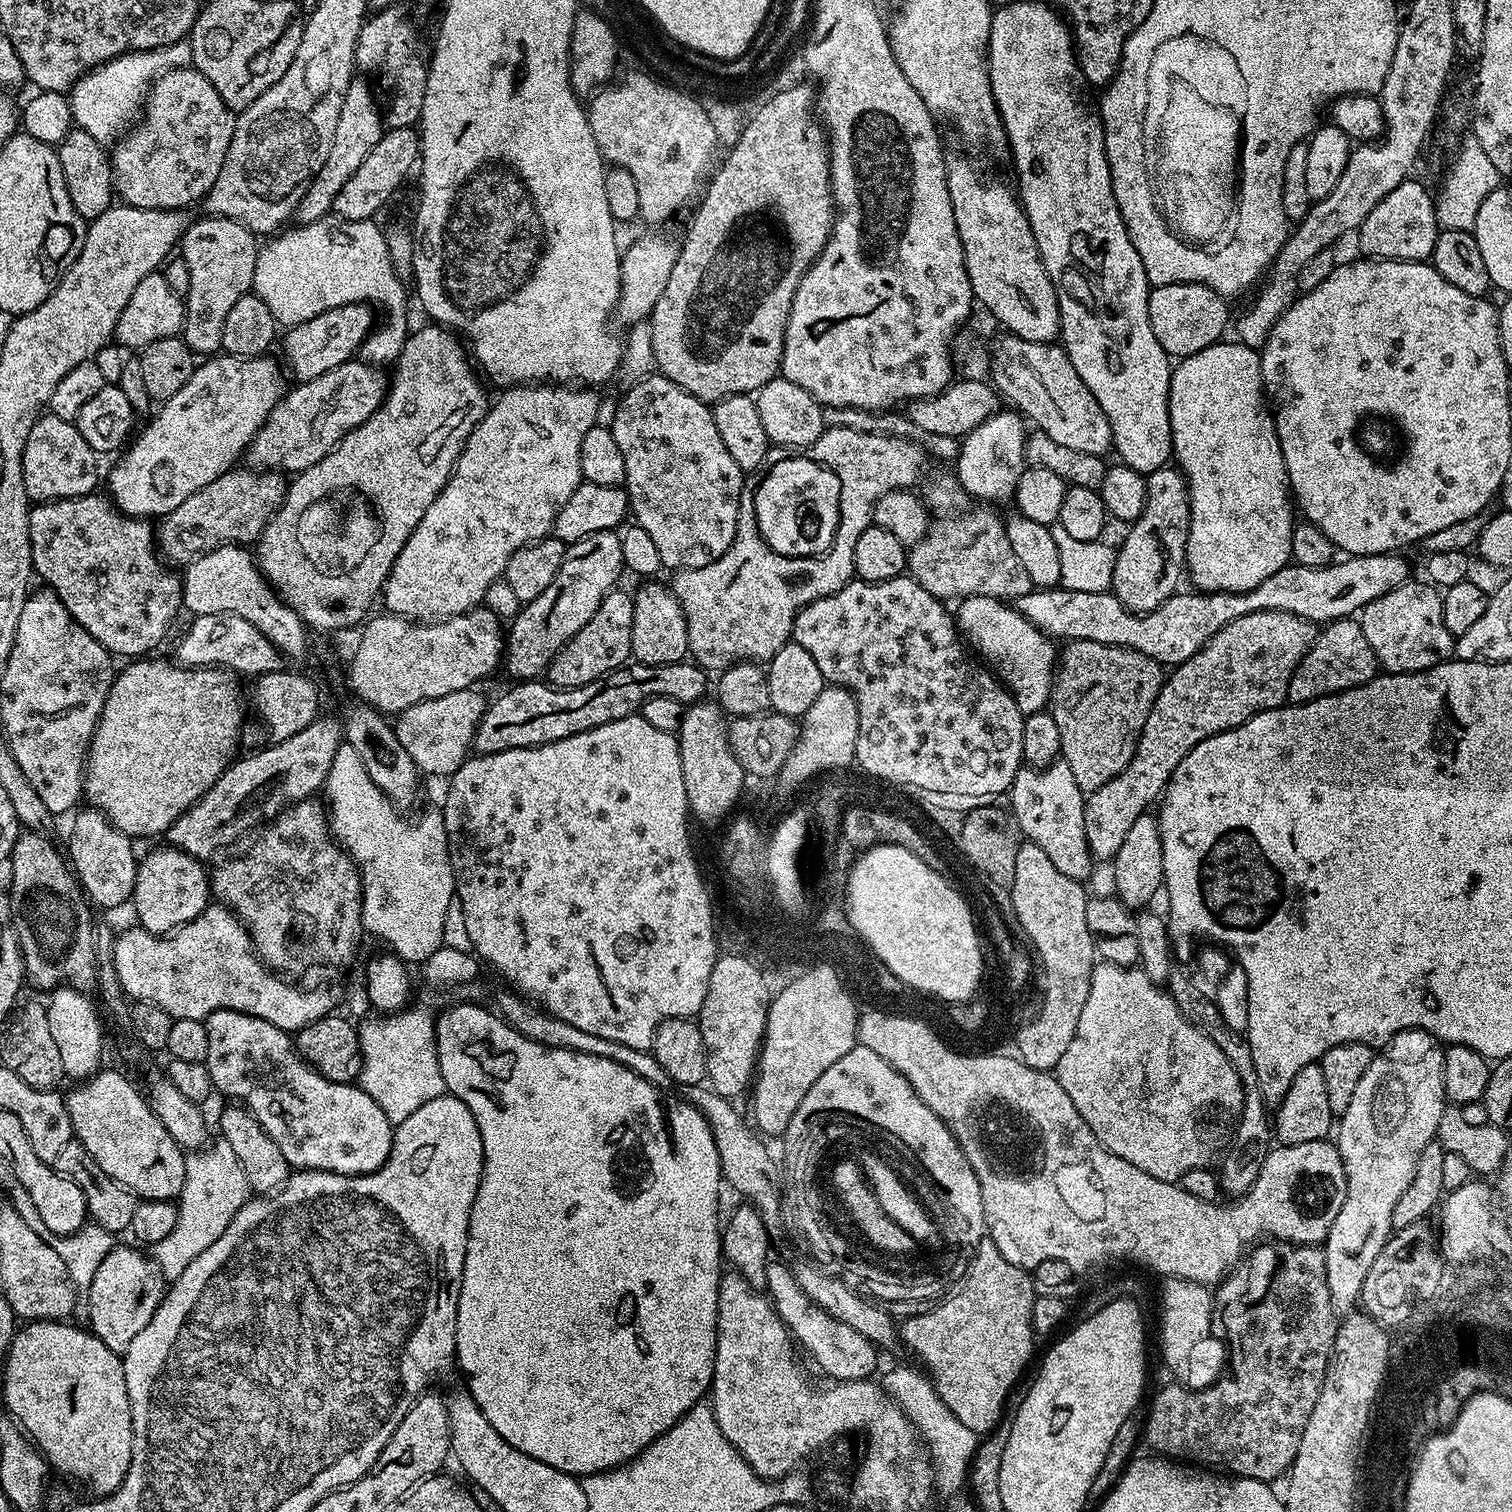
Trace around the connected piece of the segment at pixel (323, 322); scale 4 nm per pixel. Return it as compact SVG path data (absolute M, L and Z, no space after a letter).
M369 303L347 304L334 310L326 310L318 314L318 318L291 325L285 331L288 333L284 336L284 356L282 355L291 379L293 376L293 381L305 384L310 382L310 378L318 378L318 374L326 374L353 359L359 353L364 340L374 331L372 312L374 308Z

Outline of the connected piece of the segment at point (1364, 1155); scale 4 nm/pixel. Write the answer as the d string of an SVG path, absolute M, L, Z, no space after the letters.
M1421 1028L1400 1032L1386 1045L1386 1050L1373 1055L1370 1066L1366 1066L1366 1074L1362 1074L1358 1087L1350 1097L1350 1106L1339 1113L1334 1128L1334 1143L1344 1163L1348 1189L1346 1202L1342 1202L1342 1210L1338 1210L1338 1218L1334 1218L1334 1226L1330 1226L1322 1245L1330 1298L1337 1317L1343 1318L1357 1307L1366 1274L1370 1274L1374 1258L1378 1258L1382 1246L1386 1246L1388 1237L1394 1231L1394 1206L1398 1206L1398 1198L1402 1198L1406 1186L1410 1186L1422 1150L1426 1150L1426 1146L1437 1139L1438 1122L1442 1122L1446 1107L1442 1082L1443 1061L1444 1048L1429 1032L1423 1032Z

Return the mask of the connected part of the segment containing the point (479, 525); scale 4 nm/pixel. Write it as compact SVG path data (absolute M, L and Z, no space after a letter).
M533 382L513 386L499 393L500 397L495 397L494 403L489 407L488 412L478 422L478 426L470 434L470 438L464 443L464 448L460 452L460 457L456 459L456 464L452 467L452 474L449 476L446 486L430 502L430 510L422 514L422 522L410 534L406 546L398 554L394 562L392 572L388 575L388 580L382 589L382 604L393 616L406 616L409 620L417 622L431 622L433 620L446 620L449 616L457 616L463 612L468 612L471 608L483 605L486 590L495 580L501 579L510 562L510 558L519 548L524 548L528 544L534 544L537 540L543 540L549 535L556 521L558 510L570 502L570 494L578 490L578 486L584 480L582 466L580 465L580 455L582 454L582 438L590 434L590 430L597 427L600 416L600 400L595 396L595 391L584 386L565 386L560 382Z

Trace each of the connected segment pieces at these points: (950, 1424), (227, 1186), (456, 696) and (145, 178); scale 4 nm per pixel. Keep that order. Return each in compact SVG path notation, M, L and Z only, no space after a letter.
M892 1368L882 1379L882 1387L896 1404L908 1416L908 1421L916 1427L917 1433L930 1453L930 1468L934 1473L935 1491L941 1492L941 1497L947 1498L956 1484L968 1484L968 1474L972 1467L972 1459L976 1453L978 1433L970 1430L970 1426L962 1426L942 1402L931 1379L923 1371L915 1372L912 1368Z
M222 1138L217 1139L217 1144L211 1144L185 1155L186 1182L178 1197L178 1222L174 1230L154 1246L155 1263L169 1281L179 1278L182 1270L186 1270L186 1266L206 1250L206 1246L222 1238L222 1230L230 1226L234 1214L238 1214L250 1199L248 1179L238 1158L234 1158L234 1150L230 1150Z
M475 687L454 690L450 694L442 694L442 698L418 702L395 717L396 737L398 742L402 742L402 750L410 754L417 769L425 777L451 778L468 759L476 738L478 722L482 722L486 707L483 694L476 691L480 690Z
M191 66L161 72L152 81L142 104L144 121L137 123L127 134L121 135L111 149L112 182L114 192L123 203L132 208L170 208L184 210L195 202L203 201L210 186L226 162L226 150L230 150L230 138L234 138L237 113L218 98L218 90L206 82L200 71Z

